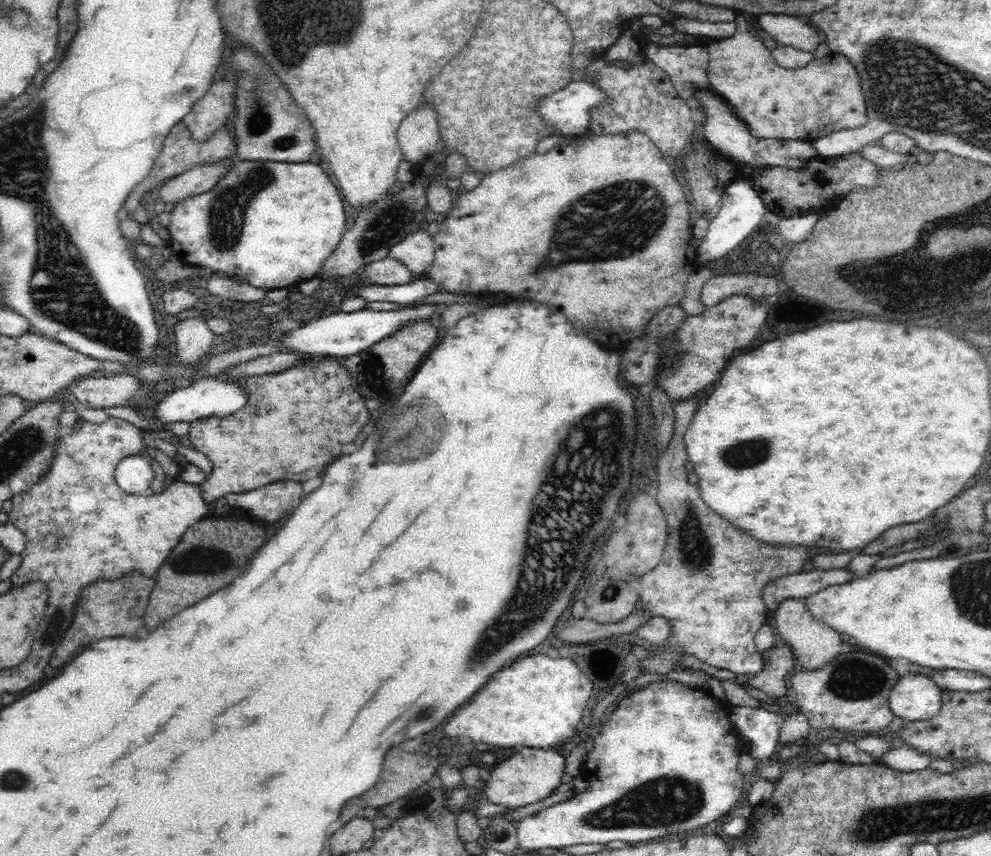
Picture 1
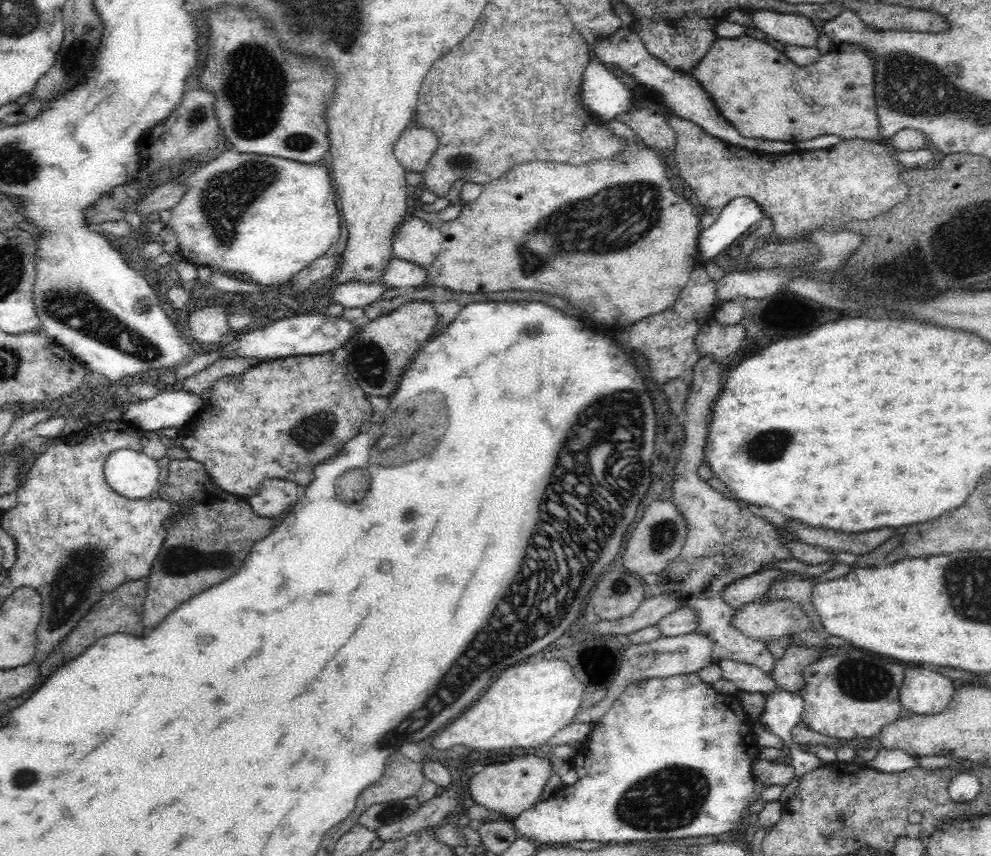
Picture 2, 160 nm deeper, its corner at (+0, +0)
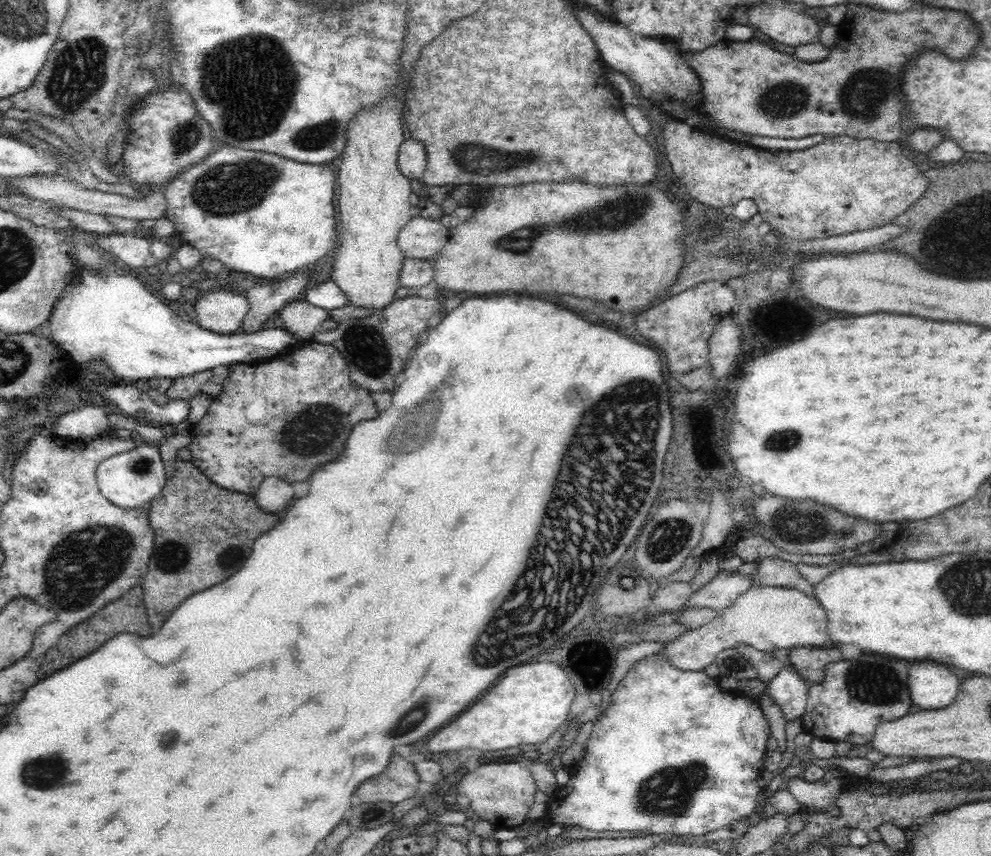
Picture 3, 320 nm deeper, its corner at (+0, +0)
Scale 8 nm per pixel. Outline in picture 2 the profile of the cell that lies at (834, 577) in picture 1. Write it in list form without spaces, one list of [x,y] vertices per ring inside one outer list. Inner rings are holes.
[[[768,569],[739,578],[723,589],[724,602],[733,608],[739,608],[742,603],[766,599],[762,598],[764,592],[780,574],[784,574],[784,571]]]

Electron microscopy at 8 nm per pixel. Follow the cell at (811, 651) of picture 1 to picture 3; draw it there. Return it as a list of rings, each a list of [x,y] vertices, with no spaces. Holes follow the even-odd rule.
[[[760,556],[755,570],[762,586],[797,588],[810,596],[814,594],[814,585],[800,575],[794,564],[781,556]]]

